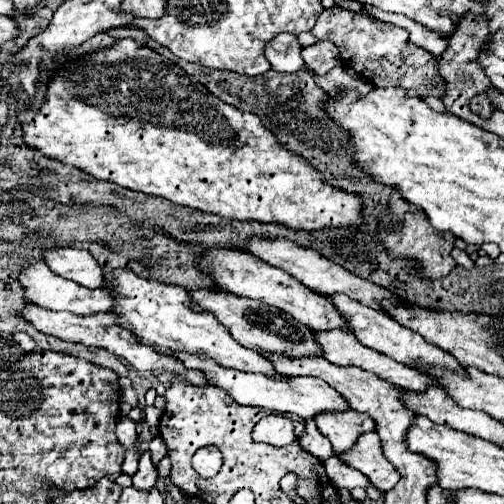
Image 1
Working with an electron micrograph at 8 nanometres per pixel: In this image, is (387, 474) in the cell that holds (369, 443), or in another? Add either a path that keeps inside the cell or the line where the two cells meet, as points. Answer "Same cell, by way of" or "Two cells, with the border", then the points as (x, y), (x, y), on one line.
Same cell, by way of (380, 460)

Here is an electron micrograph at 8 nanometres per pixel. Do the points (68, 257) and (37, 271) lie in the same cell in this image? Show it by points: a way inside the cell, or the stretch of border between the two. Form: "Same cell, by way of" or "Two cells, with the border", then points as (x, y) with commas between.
Two cells, with the border (44, 261), (55, 275), (74, 281), (79, 285), (83, 285), (83, 287), (87, 287), (87, 289), (95, 290), (105, 286)

